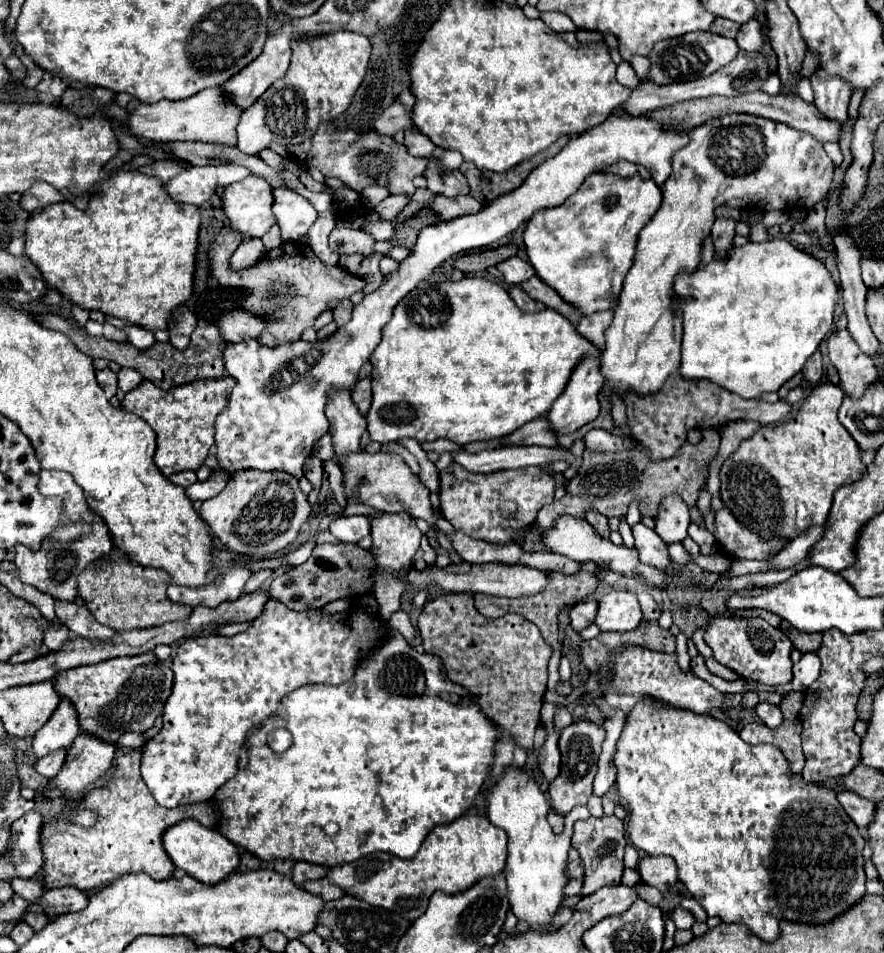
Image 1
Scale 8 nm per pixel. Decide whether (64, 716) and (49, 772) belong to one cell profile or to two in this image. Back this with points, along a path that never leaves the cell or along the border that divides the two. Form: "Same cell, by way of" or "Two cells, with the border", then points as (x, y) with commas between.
Two cells, with the border (38, 759), (44, 758), (44, 756), (47, 756), (52, 752), (67, 751)

